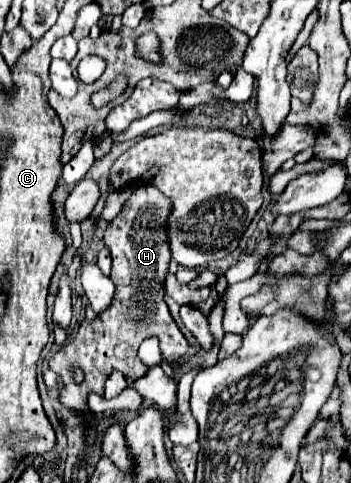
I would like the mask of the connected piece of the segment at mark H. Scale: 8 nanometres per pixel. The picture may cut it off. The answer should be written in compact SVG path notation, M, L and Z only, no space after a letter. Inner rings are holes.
M138 187L132 193L132 197L124 203L122 211L108 223L108 229L104 233L104 241L106 241L106 247L112 253L112 273L110 273L110 279L116 285L116 295L114 295L112 307L108 307L108 311L104 311L104 315L98 315L94 321L86 321L84 319L80 323L78 335L74 337L74 341L70 341L68 345L64 345L50 359L50 369L60 375L60 383L62 383L60 401L66 407L86 413L88 411L88 405L86 405L88 393L94 391L94 393L102 395L104 393L104 381L108 379L108 375L114 369L116 371L122 371L128 381L134 381L134 379L146 375L148 367L138 359L138 347L140 347L140 343L146 337L158 335L160 349L162 349L162 357L166 361L180 359L180 357L186 355L188 341L180 333L180 329L174 323L174 319L172 319L172 315L168 311L168 305L164 301L164 275L168 271L168 261L170 261L170 255L168 255L168 239L164 239L164 223L166 223L166 217L168 217L168 199L164 199L164 195L160 195L160 191L156 191L152 187ZM74 369L82 369L84 371L84 381L82 383L76 383L74 381Z

